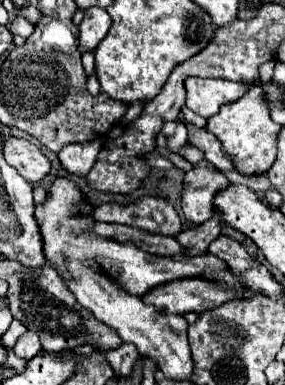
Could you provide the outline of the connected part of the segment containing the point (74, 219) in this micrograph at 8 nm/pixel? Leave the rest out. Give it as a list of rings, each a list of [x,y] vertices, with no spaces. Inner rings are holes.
[[[62,175],[52,181],[52,185],[46,191],[44,203],[36,207],[36,221],[40,225],[44,241],[44,257],[52,267],[56,267],[56,271],[60,271],[60,277],[64,281],[72,281],[72,275],[66,269],[68,259],[94,261],[130,295],[142,297],[150,289],[168,281],[200,277],[200,271],[216,271],[216,267],[228,267],[222,259],[216,259],[212,253],[204,253],[198,257],[156,257],[140,251],[134,243],[116,243],[116,239],[96,239],[96,235],[92,235],[92,223],[98,223],[96,219],[92,219],[94,209],[96,207],[84,199],[84,193],[78,189],[78,185],[70,177]]]

